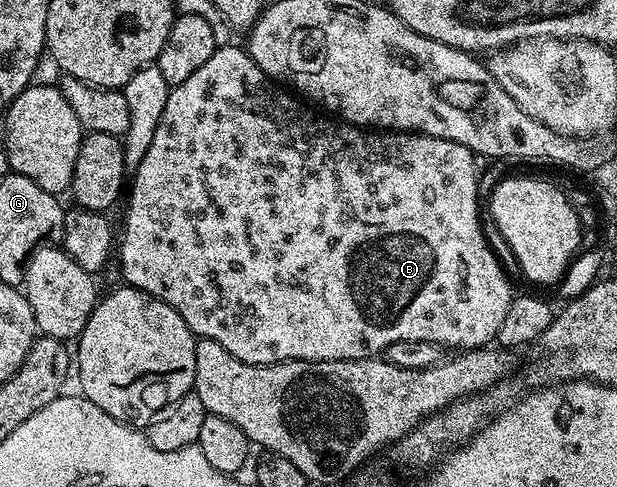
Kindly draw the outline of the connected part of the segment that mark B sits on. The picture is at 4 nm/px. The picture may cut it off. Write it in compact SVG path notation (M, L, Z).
M228 47L215 48L212 58L208 58L196 74L171 87L160 126L156 126L156 134L152 134L152 142L140 166L133 169L134 181L131 179L128 184L130 197L124 200L126 217L122 228L120 224L120 239L116 244L116 262L118 258L126 279L123 281L172 306L195 337L220 342L228 354L249 364L279 364L285 360L369 360L385 353L388 346L405 340L427 340L439 346L459 344L457 347L462 350L489 345L497 337L504 314L508 314L512 291L501 262L486 245L486 236L478 221L480 179L473 170L475 153L460 142L423 136L421 132L365 132L356 124L339 122L329 115L317 116L313 107L299 104L297 95L266 76L245 47Z

